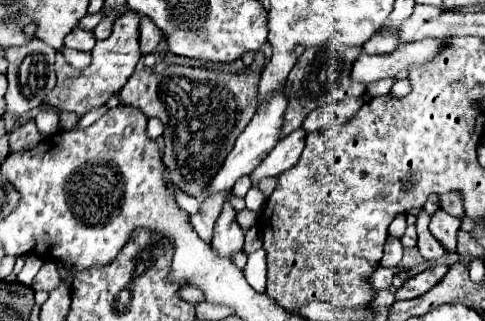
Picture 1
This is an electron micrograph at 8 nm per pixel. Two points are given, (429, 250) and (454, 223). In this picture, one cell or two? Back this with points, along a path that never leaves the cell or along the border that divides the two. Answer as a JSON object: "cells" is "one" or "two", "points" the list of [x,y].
{"cells":"two","points":[[431,217],[429,231],[432,233],[432,236],[436,240],[438,240],[438,242],[444,247],[444,250],[446,250],[446,252]]}

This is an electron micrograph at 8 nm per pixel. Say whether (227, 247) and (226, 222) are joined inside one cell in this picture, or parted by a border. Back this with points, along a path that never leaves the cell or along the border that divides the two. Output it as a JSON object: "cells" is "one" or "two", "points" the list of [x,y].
{"cells":"one","points":[[224,243]]}

